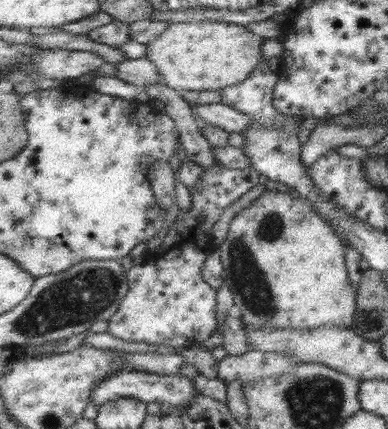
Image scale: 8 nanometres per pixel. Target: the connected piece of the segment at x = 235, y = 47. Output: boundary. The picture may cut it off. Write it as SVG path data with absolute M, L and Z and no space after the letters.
M227 20L178 22L171 24L159 38L147 44L147 54L163 75L163 81L167 86L178 92L183 90L221 90L227 86L235 86L243 80L247 80L250 74L256 70L261 62L261 45L265 38L253 34L245 25L227 22Z

